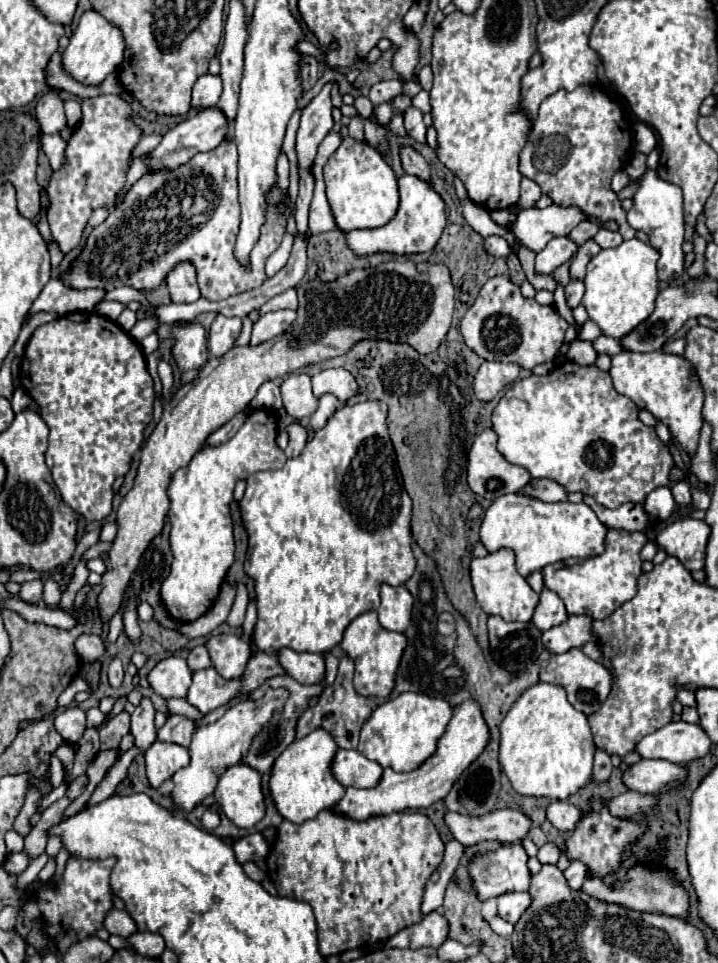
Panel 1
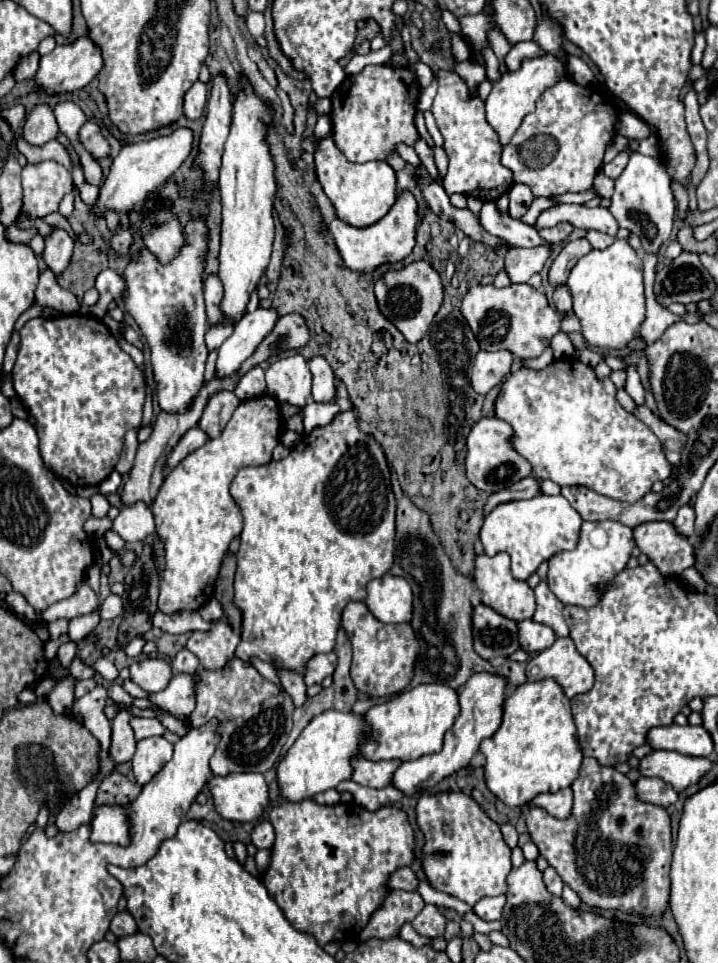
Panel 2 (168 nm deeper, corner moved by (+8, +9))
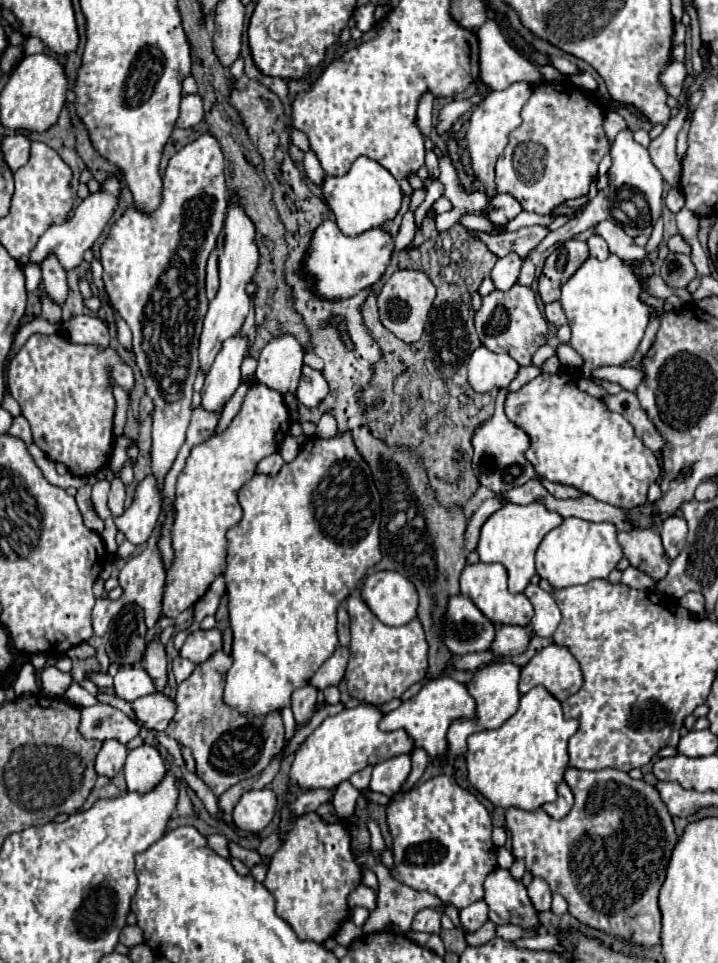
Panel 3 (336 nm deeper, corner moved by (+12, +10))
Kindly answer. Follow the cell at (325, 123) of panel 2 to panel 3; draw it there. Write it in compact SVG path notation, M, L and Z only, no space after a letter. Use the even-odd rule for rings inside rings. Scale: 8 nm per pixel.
M311 149L304 153L303 168L308 179L319 186L322 185L325 173L316 154Z

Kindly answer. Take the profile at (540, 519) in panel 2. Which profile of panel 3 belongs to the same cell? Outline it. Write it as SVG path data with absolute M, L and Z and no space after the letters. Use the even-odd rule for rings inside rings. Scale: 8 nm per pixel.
M536 500L532 504L526 504L526 506L508 502L500 510L496 510L482 526L480 542L476 546L476 550L480 554L480 562L500 562L500 564L504 564L506 570L508 570L510 592L512 594L524 592L530 578L536 574L536 568L534 568L536 548L540 546L542 538L550 530L560 526L562 522L564 522L564 518L560 514L548 510L546 504L540 502L540 500Z

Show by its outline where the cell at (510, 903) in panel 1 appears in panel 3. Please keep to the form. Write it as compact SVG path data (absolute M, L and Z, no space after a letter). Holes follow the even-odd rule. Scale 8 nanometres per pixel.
M480 900L480 902L474 902L472 906L466 906L464 910L460 910L460 920L466 932L478 930L488 920L488 904Z

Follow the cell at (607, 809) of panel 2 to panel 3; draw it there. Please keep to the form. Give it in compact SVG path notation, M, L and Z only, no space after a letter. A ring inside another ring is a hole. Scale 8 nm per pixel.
M568 768L564 780L572 788L576 802L568 816L564 816L562 820L534 822L536 818L544 818L542 810L506 810L506 828L512 834L514 858L522 858L526 862L526 868L534 876L544 878L550 884L552 892L562 894L568 900L568 912L580 922L614 936L622 936L624 940L632 940L636 944L658 944L662 930L658 892L664 884L666 874L662 872L662 860L666 868L678 840L672 816L660 800L660 794L644 780L632 780L626 772L614 768L604 768L598 772Z

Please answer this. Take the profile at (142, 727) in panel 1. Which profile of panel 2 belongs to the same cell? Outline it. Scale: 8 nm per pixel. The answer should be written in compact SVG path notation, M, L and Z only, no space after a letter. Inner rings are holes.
M122 711L112 721L112 743L110 743L108 753L114 765L130 761L136 751L136 739L132 735L132 727L128 727L128 719L132 717L134 715L130 711Z

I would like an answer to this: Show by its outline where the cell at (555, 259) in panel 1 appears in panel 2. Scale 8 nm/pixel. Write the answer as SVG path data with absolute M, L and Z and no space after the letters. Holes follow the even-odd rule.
M514 247L512 251L506 253L504 271L510 277L510 283L526 283L534 273L542 271L548 257L550 257L548 247L534 247L534 249Z

